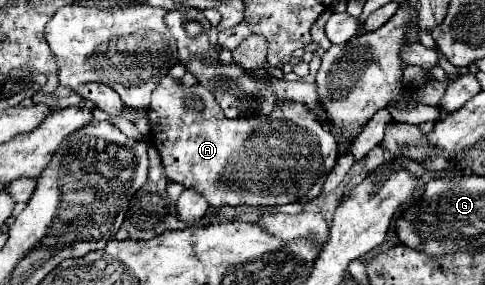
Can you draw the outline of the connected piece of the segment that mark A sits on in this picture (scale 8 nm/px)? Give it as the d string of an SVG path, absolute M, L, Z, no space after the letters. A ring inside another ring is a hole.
M164 75L160 79L160 85L152 93L152 103L148 107L148 119L150 119L150 139L156 145L166 177L170 181L182 183L188 189L196 189L202 193L210 207L222 207L222 205L284 205L284 203L304 203L314 199L326 177L330 175L332 167L336 165L336 159L340 155L336 137L332 131L316 121L308 109L294 103L280 103L274 107L274 111L262 119L228 119L220 105L214 99L214 93L208 91L202 85L194 85L190 89L182 89L178 79L172 79L170 75ZM198 97L202 99L204 107L202 111L194 111L194 107L188 105L188 99Z

